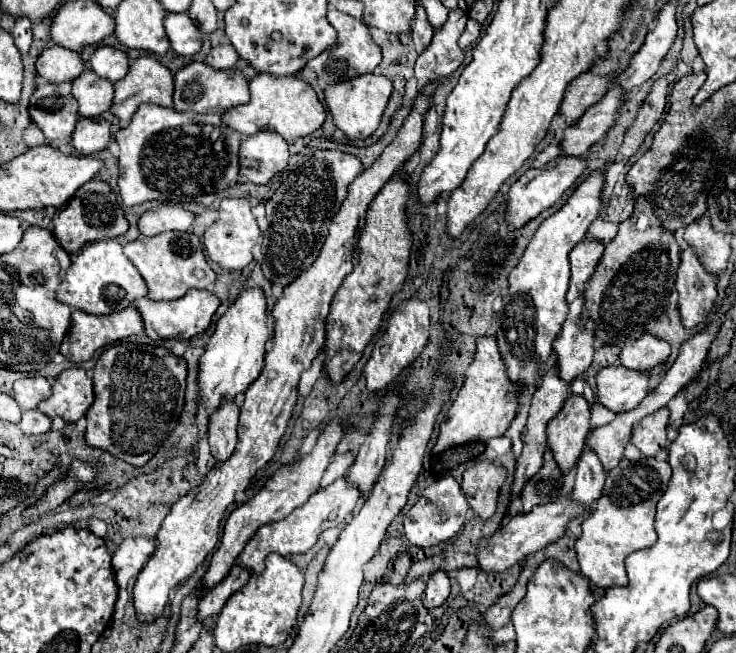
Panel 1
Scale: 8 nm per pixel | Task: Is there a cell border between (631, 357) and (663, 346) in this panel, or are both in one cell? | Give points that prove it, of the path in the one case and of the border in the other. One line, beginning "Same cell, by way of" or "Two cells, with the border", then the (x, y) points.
Same cell, by way of (647, 360)

